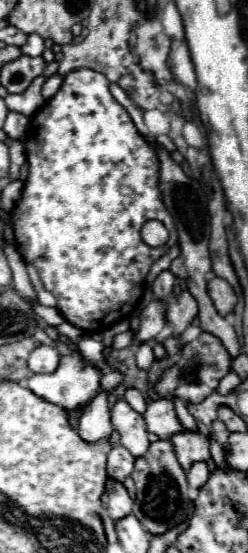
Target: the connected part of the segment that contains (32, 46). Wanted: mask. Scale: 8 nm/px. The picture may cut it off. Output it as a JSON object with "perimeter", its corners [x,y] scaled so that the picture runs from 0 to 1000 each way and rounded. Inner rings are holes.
{"perimeter":[[[129,60],[129,63],[113,63],[113,74],[81,85],[81,92],[89,92],[97,99],[153,103],[153,99],[169,99],[169,96],[177,96],[177,71],[169,71],[161,63]]]}

